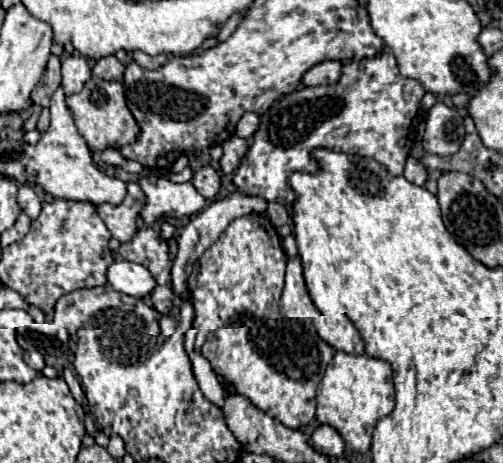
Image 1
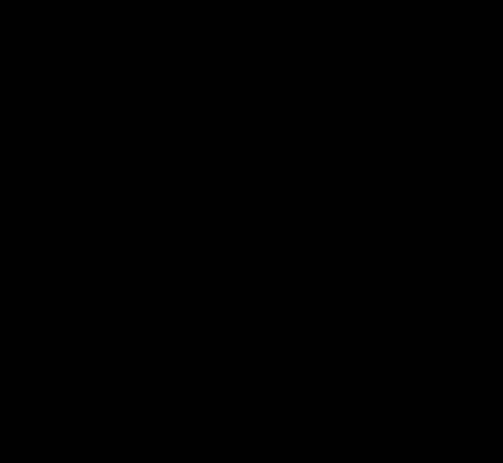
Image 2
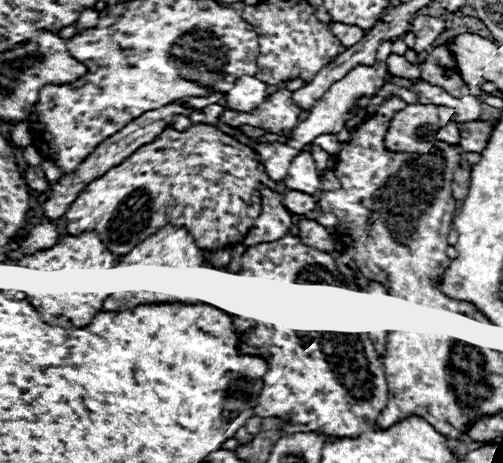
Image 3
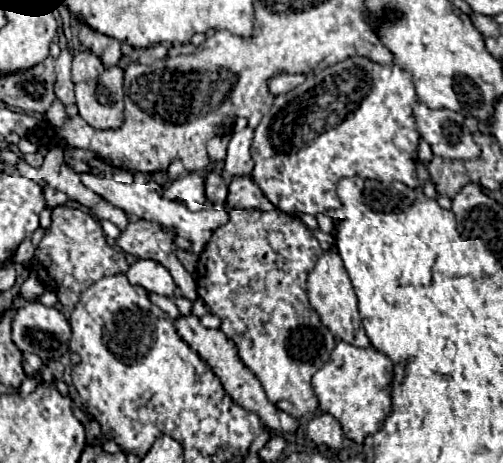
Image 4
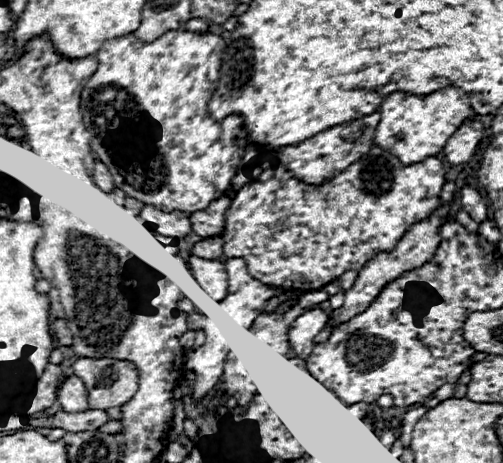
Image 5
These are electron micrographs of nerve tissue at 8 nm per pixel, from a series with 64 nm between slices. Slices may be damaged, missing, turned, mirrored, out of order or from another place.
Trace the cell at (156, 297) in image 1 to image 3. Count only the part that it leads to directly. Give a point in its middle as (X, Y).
(211, 112)

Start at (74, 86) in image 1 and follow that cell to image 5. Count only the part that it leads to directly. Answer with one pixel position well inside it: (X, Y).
(72, 395)

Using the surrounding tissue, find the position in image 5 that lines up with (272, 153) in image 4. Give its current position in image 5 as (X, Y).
(168, 193)

